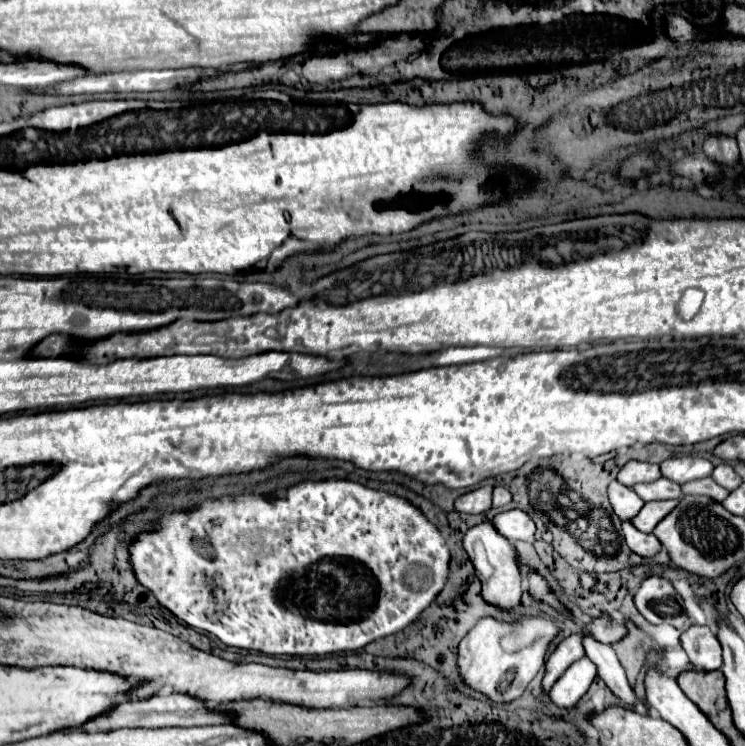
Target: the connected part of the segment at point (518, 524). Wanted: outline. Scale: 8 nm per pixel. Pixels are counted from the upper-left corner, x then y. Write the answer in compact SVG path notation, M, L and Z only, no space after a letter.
M507 510L507 512L495 514L495 518L491 522L509 540L533 542L533 538L535 538L535 530L537 530L535 522L523 510Z

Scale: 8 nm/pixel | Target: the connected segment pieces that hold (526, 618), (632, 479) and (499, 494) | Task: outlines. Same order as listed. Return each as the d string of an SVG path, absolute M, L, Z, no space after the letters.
M523 614L519 616L513 624L503 624L493 616L483 616L469 632L467 636L459 642L459 674L463 676L463 680L473 688L483 692L489 700L493 702L511 702L515 698L519 698L523 694L523 690L527 688L527 684L535 678L535 674L539 672L539 668L545 664L545 654L549 644L553 642L553 638L559 634L557 624L551 618L541 618L539 614L531 616L531 614Z
M631 460L627 462L617 480L621 484L625 484L627 488L633 488L635 484L647 484L647 482L653 482L653 480L659 480L661 478L661 470L657 464L649 464L649 462L637 462L637 460Z
M495 486L493 490L493 508L499 508L499 506L505 506L511 502L511 494L507 488L503 486Z

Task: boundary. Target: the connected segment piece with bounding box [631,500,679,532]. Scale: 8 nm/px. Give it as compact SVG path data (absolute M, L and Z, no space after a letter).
M659 500L645 502L641 512L631 520L631 524L641 532L653 532L653 528L679 504L679 500Z

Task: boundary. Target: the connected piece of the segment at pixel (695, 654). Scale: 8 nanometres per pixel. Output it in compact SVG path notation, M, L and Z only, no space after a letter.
M689 626L681 634L681 646L695 668L717 670L721 666L721 644L709 626Z

